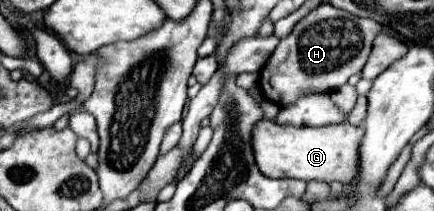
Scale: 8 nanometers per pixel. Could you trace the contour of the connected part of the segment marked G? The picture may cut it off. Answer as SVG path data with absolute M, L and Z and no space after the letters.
M263 119L253 129L253 155L263 175L267 177L291 177L301 181L339 181L349 185L357 177L357 145L361 143L363 127L355 127L347 121L325 127L291 127L277 125Z

